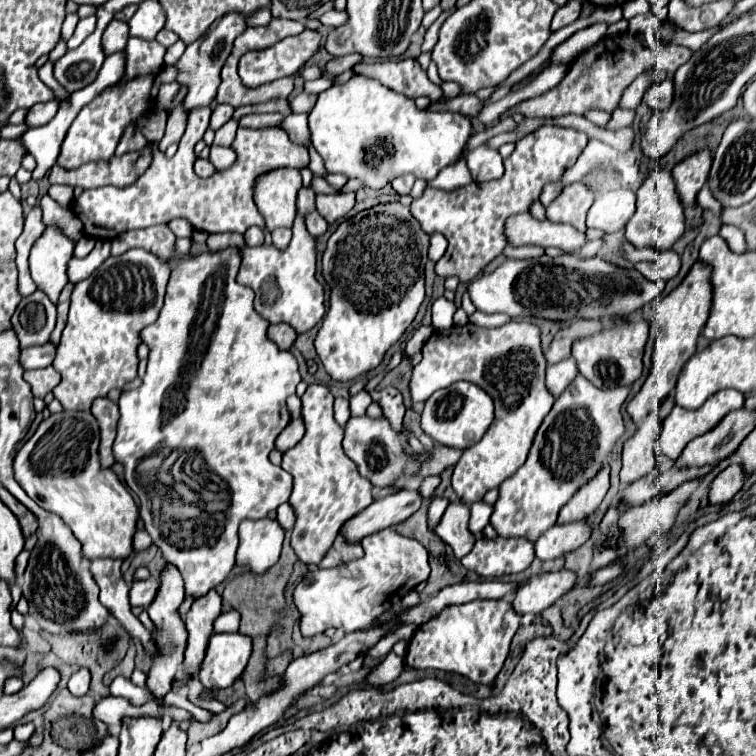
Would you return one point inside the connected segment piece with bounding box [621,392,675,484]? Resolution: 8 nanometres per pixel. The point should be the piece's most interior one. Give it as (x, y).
(638, 457)

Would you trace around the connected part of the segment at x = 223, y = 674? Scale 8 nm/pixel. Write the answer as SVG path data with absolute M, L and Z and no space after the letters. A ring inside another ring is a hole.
M213 634L199 670L201 684L211 690L233 686L243 674L251 652L253 644L247 634Z

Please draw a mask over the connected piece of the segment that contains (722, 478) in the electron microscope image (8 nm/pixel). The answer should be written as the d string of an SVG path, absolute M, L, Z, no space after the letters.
M729 464L709 486L709 504L725 504L729 502L743 486L745 474L741 464Z

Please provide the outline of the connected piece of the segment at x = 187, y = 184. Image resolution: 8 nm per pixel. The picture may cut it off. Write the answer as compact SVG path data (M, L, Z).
M193 108L193 110L189 112L187 130L185 130L185 134L183 134L183 138L181 138L181 142L179 142L179 150L177 150L177 154L175 154L171 160L167 160L165 154L159 150L158 143L153 142L153 160L151 160L151 166L147 168L147 172L143 172L143 176L139 176L139 180L135 180L135 184L131 184L131 186L127 186L127 188L103 186L103 188L95 188L95 190L85 190L79 198L75 198L75 202L73 202L73 210L77 212L77 216L81 218L81 222L83 222L83 226L85 226L85 234L87 234L87 236L93 236L93 238L113 240L115 236L119 236L119 234L123 234L123 232L127 232L127 230L135 230L135 228L149 228L149 226L155 226L155 224L165 224L165 222L169 222L171 218L177 218L177 216L187 218L187 220L195 226L195 230L205 230L205 232L209 232L209 234L211 234L211 232L239 232L239 234L243 234L249 226L261 226L261 228L265 228L263 218L261 218L261 214L259 214L259 210L257 210L257 206L255 206L255 202L253 202L253 184L255 184L255 178L257 178L261 172L267 172L267 170L273 170L273 168L281 168L281 166L293 166L293 168L307 166L307 164L309 164L307 148L293 144L293 142L289 140L289 136L287 136L281 128L261 128L261 130L253 130L253 128L239 128L239 130L237 130L237 138L235 138L235 142L233 142L233 148L237 150L239 162L235 162L229 170L223 170L223 172L219 172L219 170L217 170L217 172L215 172L215 176L211 176L211 178L199 178L199 176L195 176L195 172L193 172L193 162L195 162L193 146L195 146L195 142L199 142L199 140L201 140L201 136L203 136L205 128L209 126L209 114L211 114L211 108Z

